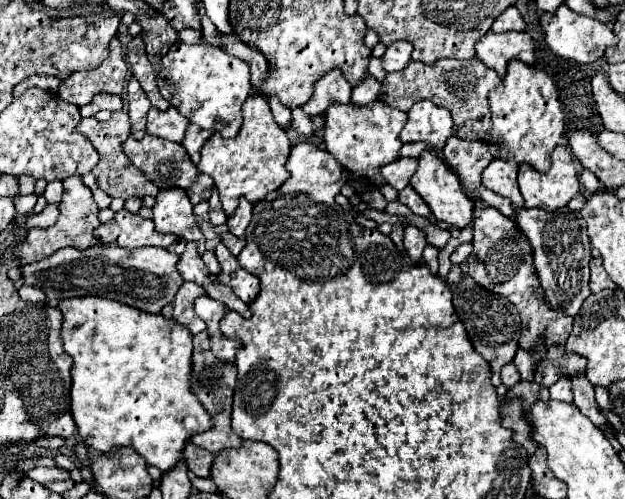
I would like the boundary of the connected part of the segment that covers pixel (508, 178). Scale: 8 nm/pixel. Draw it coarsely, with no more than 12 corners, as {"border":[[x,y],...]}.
{"border":[[493,159],[481,175],[483,185],[507,197],[513,211],[525,201],[517,185],[519,165]]}

